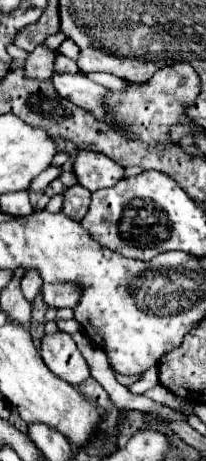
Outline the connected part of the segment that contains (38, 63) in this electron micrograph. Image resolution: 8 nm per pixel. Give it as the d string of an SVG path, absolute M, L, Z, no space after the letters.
M45 45L35 47L35 51L31 51L25 61L25 75L33 79L49 79L53 73L53 63L57 55L59 55L57 49L49 49Z

